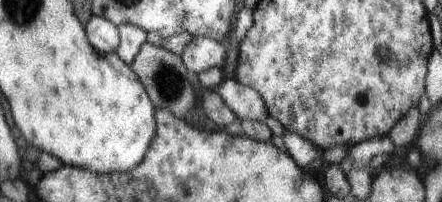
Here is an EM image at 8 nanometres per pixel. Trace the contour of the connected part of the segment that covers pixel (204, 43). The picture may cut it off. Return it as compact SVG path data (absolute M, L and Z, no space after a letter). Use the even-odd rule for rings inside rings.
M198 36L192 40L182 57L189 69L201 74L216 68L226 68L229 48L230 45L221 44L215 39Z

